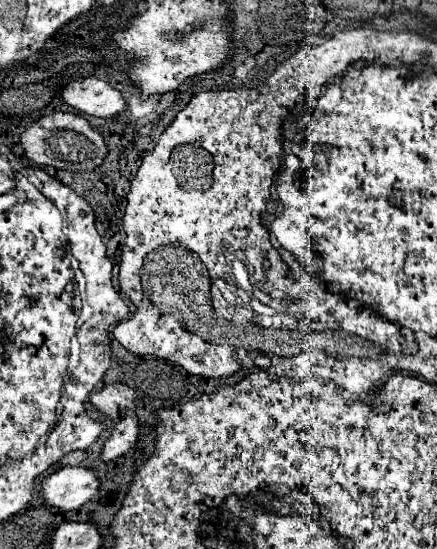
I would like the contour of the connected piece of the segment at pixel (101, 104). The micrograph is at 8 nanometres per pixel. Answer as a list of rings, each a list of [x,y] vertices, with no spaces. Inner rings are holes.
[[[95,76],[75,78],[67,82],[61,88],[59,98],[67,106],[97,118],[111,118],[125,110],[125,100],[121,92],[111,88],[107,82],[97,80]]]

